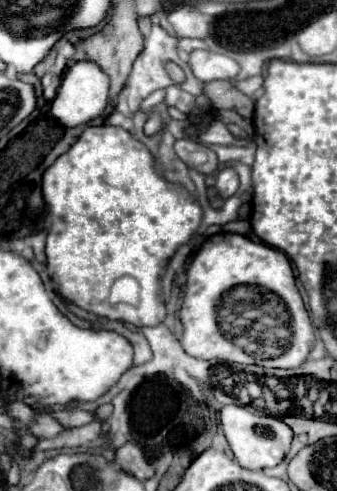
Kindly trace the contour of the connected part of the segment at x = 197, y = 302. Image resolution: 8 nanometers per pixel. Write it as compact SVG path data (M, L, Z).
M217 233L193 257L187 279L189 297L185 289L179 313L183 321L181 345L187 355L281 369L297 367L307 359L315 331L285 253L237 233Z

